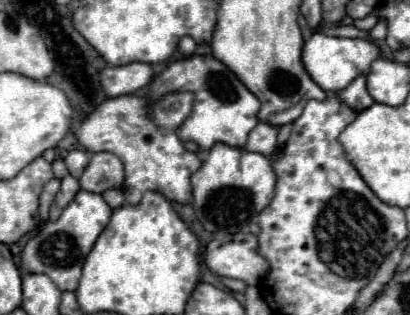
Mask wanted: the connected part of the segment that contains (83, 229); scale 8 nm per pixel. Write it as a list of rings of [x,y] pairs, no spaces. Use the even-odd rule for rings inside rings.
[[[78,191],[74,201],[62,211],[58,221],[44,223],[40,231],[32,239],[28,239],[22,251],[22,267],[28,269],[30,273],[48,275],[58,285],[60,291],[74,291],[78,287],[82,261],[90,253],[102,229],[108,225],[110,215],[112,215],[112,209],[110,205],[106,205],[102,195]]]

